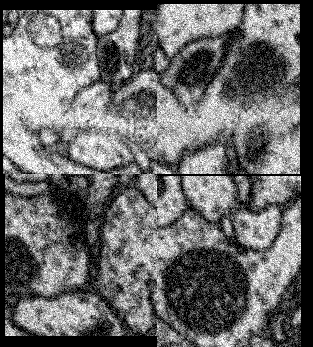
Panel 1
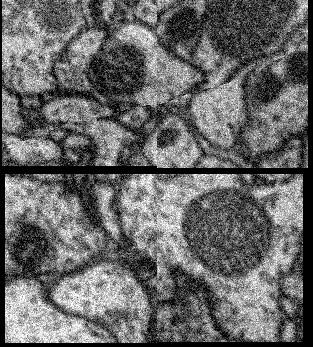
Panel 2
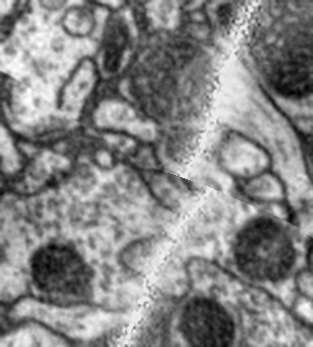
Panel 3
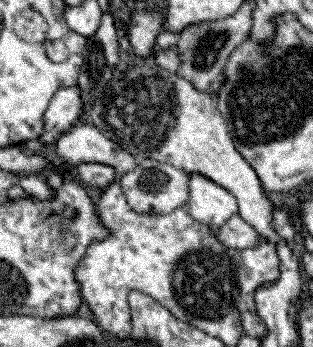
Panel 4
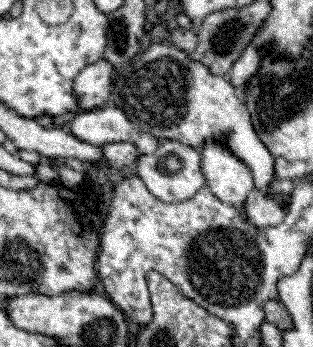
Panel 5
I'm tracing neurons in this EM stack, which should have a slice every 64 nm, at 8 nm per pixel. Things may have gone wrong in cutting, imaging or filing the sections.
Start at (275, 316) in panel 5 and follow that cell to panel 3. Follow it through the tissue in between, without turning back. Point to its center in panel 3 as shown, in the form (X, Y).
(306, 282)

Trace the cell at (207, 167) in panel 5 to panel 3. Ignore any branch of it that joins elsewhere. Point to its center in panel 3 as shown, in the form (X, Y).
(243, 158)

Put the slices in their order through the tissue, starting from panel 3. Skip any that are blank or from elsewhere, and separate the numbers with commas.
3, 4, 5, 1, 2

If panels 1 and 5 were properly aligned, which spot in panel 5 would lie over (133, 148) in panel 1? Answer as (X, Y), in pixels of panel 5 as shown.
(131, 124)

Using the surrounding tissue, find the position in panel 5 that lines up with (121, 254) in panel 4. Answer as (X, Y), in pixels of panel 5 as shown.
(140, 235)

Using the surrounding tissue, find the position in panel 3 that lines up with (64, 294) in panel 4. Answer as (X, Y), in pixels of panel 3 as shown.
(119, 280)

